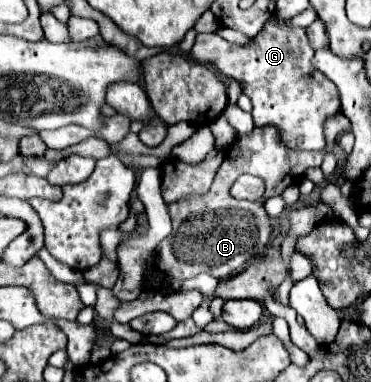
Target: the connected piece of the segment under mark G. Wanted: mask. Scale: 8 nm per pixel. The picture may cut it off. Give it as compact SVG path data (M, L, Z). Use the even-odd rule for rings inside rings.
M269 20L247 46L237 46L219 34L197 34L191 50L193 60L213 64L229 78L245 82L245 94L253 102L255 126L275 126L279 140L287 148L321 150L325 148L323 122L339 112L337 86L311 66L313 48L303 46L303 28L277 26Z

